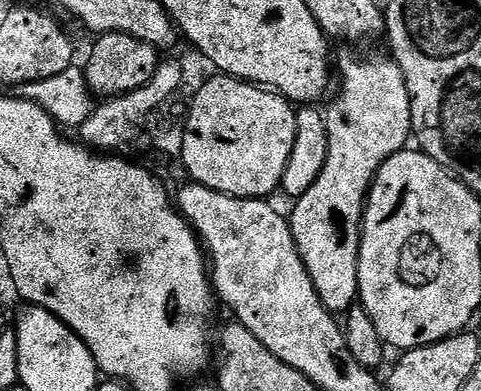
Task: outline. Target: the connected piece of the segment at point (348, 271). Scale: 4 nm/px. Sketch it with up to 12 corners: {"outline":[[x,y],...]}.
{"outline":[[392,55],[336,57],[327,162],[287,219],[328,312],[359,293],[365,201],[413,136]]}

